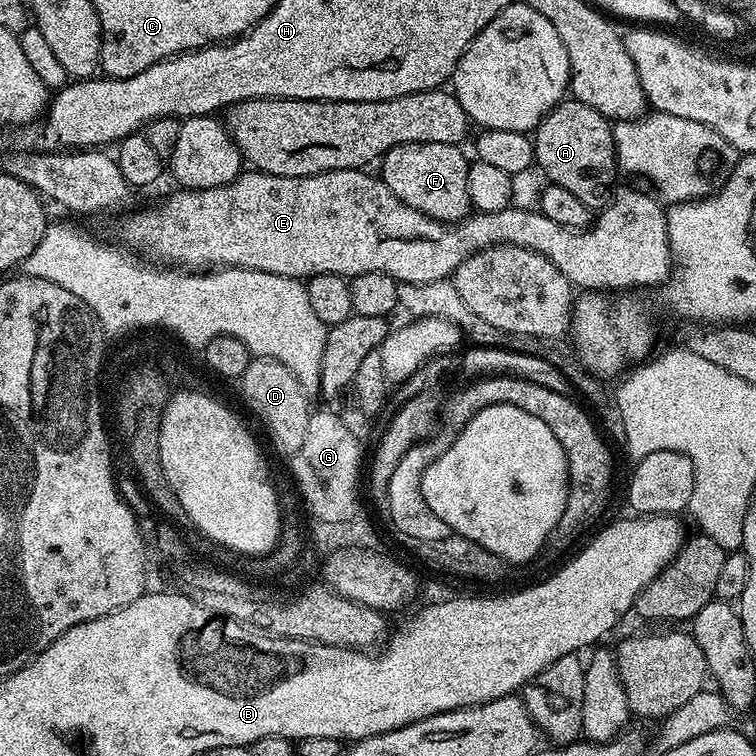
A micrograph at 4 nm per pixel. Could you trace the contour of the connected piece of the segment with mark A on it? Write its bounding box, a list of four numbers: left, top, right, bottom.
[534,98,618,210]

